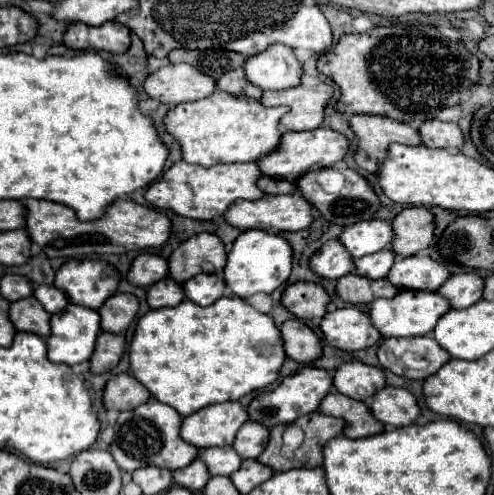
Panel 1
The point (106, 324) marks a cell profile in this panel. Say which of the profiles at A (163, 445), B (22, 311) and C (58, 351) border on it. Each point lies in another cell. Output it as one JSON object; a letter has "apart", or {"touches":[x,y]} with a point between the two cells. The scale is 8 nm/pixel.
{"A":"apart","B":"apart","C":{"touches":[99,321]}}

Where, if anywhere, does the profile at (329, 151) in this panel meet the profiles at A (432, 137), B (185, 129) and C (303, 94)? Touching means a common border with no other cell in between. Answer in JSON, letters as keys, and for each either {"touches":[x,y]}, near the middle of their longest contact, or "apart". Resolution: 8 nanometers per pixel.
{"A":"apart","B":{"touches":[275,150]},"C":{"touches":[303,130]}}

